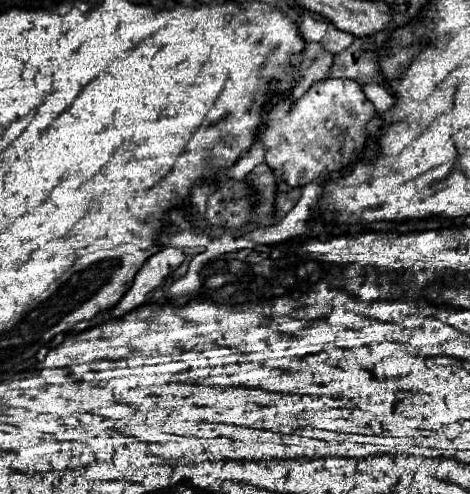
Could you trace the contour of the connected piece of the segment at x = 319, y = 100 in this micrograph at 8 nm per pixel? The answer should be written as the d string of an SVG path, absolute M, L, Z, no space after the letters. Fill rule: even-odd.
M325 79L315 83L289 111L287 99L279 101L269 111L267 131L263 135L263 143L267 149L265 161L271 169L283 173L283 181L289 185L307 185L315 181L323 171L333 173L337 169L347 167L353 159L361 155L365 149L365 141L369 137L365 125L375 117L373 103L365 97L361 85L353 79ZM327 123L333 123L329 129ZM279 125L283 129L283 137L287 143L279 143ZM351 137L355 141L355 149L349 157L343 157L343 141Z

